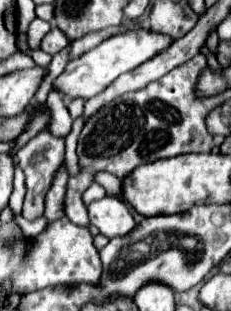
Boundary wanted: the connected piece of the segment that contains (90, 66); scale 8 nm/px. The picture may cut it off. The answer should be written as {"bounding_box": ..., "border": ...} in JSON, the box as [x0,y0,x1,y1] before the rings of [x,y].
{"bounding_box":[52,29,172,99],"border":[[[140,29],[140,31],[128,31],[128,33],[114,35],[114,37],[106,39],[104,43],[100,43],[98,47],[94,47],[94,49],[86,51],[84,55],[80,55],[78,59],[70,59],[66,69],[54,79],[52,87],[58,89],[60,93],[64,93],[66,99],[94,97],[100,91],[104,91],[118,75],[136,69],[138,65],[142,65],[144,61],[152,59],[156,53],[166,49],[170,43],[172,41],[166,39],[166,35],[152,33],[150,29]]]}

